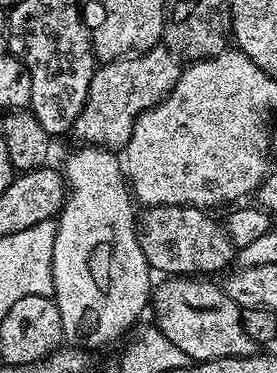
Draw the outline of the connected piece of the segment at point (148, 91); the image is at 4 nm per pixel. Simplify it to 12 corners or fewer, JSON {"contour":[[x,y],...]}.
{"contour":[[168,48],[102,63],[72,135],[124,149],[179,82]]}

